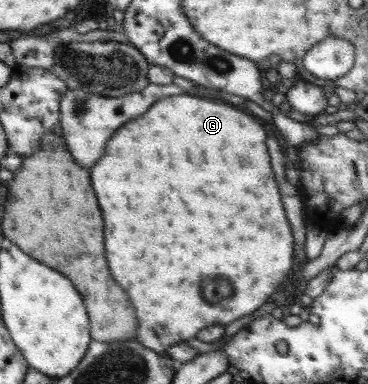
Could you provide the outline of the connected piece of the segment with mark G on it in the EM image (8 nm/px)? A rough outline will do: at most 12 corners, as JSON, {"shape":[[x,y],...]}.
{"shape":[[182,94],[90,170],[162,356],[252,315],[294,238],[262,126]]}

